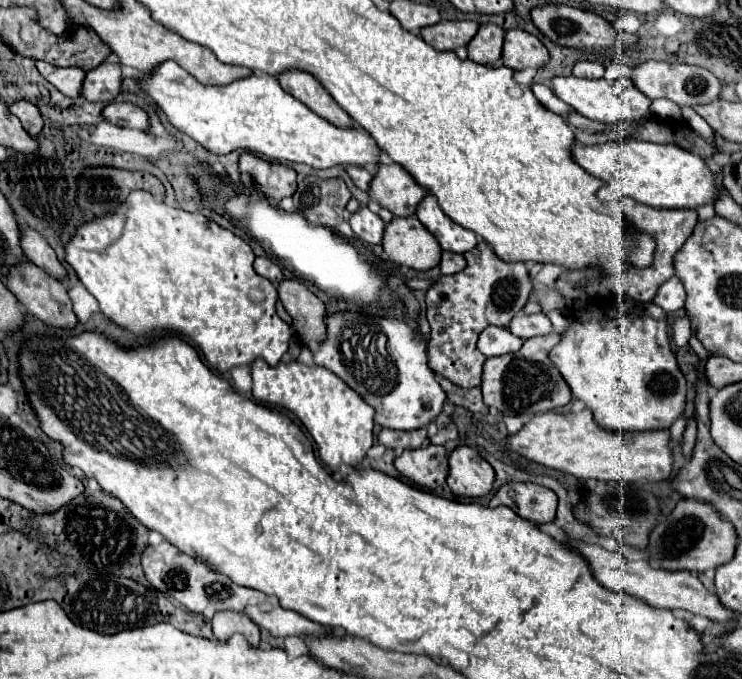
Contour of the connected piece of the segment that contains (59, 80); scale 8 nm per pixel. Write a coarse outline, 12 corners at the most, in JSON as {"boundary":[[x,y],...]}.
{"boundary":[[35,63],[63,95],[79,97],[85,73],[79,67]]}

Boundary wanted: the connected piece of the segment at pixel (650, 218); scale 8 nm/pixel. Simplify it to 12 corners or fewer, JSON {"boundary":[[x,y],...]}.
{"boundary":[[633,205],[635,229],[649,231],[655,257],[639,273],[639,301],[649,303],[673,277],[673,257],[697,223],[695,209]]}

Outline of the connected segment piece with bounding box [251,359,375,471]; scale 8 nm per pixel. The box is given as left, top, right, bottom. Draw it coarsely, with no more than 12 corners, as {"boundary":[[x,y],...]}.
{"boundary":[[251,363],[257,401],[285,407],[333,471],[373,445],[375,411],[329,369]]}

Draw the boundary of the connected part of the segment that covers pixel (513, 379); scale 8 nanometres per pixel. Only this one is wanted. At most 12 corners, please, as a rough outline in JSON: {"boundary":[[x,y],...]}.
{"boundary":[[557,333],[483,365],[483,403],[533,417],[565,407],[571,389],[551,367]]}

